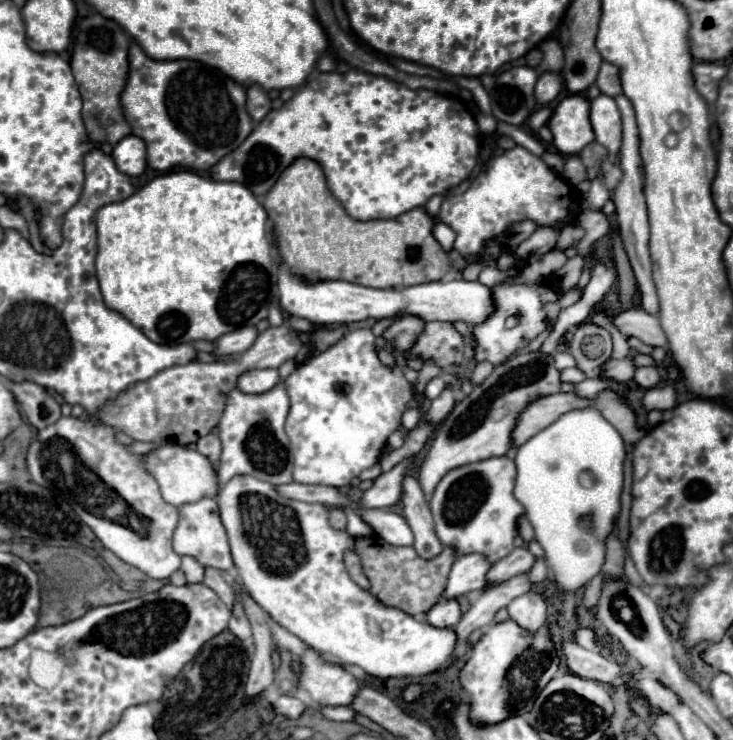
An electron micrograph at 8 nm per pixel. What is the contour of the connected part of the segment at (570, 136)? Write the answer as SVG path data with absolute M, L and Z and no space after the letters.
M570 95L560 101L560 105L548 121L558 153L578 155L588 143L594 141L588 111L590 103L582 95Z

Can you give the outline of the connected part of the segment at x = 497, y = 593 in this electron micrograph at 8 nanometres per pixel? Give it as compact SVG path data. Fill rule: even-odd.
M526 575L512 577L506 583L484 591L478 597L478 601L470 607L470 611L466 611L462 615L462 619L460 619L460 623L454 627L456 637L458 637L458 647L468 641L468 637L470 637L472 631L490 625L492 619L494 619L494 615L502 607L508 607L508 603L512 599L516 599L518 595L524 595L526 591L530 591L530 583L528 583Z

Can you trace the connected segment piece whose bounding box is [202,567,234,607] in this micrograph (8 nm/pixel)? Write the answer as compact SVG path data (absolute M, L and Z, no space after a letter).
M206 567L206 569L204 569L204 579L202 579L202 583L204 583L206 587L210 587L228 607L232 607L232 603L234 603L234 591L232 591L232 587L224 581L224 577L222 577L222 573L220 573L218 569Z

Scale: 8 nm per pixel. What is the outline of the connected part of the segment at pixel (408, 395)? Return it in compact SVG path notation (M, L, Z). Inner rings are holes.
M350 329L330 349L308 357L284 381L290 397L290 413L286 419L286 435L294 451L294 481L318 483L330 487L346 487L360 471L378 463L388 437L400 429L402 415L416 397L412 383L404 377L400 365L384 365L376 353L376 337L372 329Z

